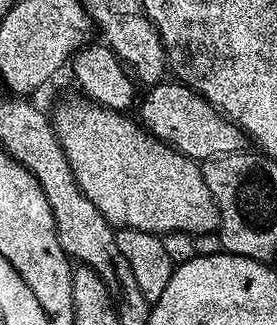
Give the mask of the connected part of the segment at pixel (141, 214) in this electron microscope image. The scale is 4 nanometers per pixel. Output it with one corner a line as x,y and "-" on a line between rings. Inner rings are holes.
80,99
73,100
70,104
63,105
57,113
52,113
53,129
71,166
71,174
75,174
75,182
79,182
79,190
87,194
95,210
101,213
106,222
118,229
134,228
159,237
171,232
183,232
194,237
218,231
221,222
219,210
215,206
211,190
207,190
207,182
203,182
198,161
187,158
171,145
156,140
136,119
128,120
125,112
116,112
102,104

